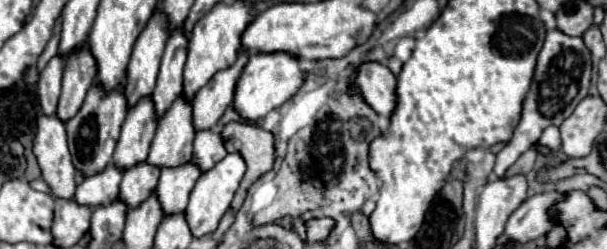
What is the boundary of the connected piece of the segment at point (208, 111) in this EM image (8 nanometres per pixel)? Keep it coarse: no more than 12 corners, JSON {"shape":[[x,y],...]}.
{"shape":[[248,50],[194,98],[194,128],[216,126],[232,104]]}

